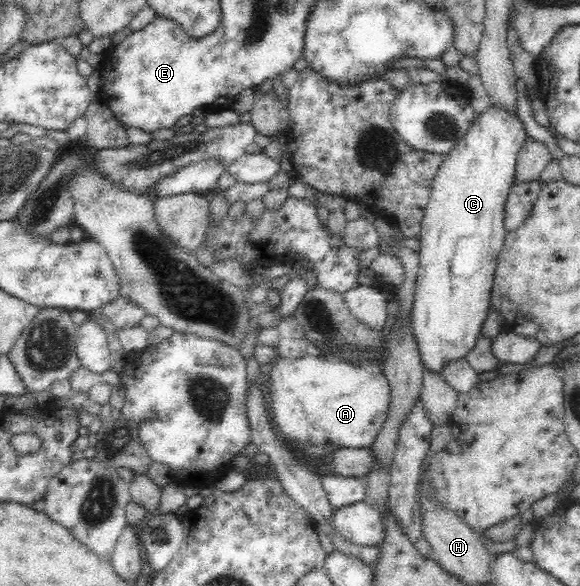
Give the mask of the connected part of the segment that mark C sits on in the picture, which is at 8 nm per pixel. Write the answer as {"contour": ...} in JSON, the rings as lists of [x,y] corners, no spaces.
{"contour":[[[494,107],[474,117],[466,134],[458,139],[434,177],[428,205],[421,223],[420,269],[415,280],[411,321],[424,368],[439,373],[450,361],[466,356],[481,335],[490,309],[497,261],[507,234],[505,205],[514,184],[518,154],[528,135],[516,111]]]}

